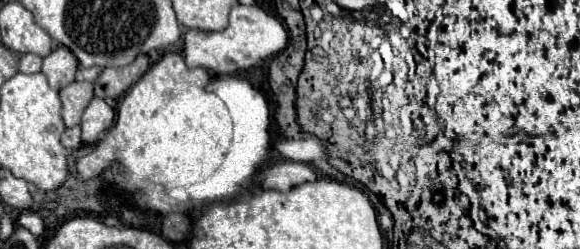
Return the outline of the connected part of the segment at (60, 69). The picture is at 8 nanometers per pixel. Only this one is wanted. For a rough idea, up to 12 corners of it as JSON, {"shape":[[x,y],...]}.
{"shape":[[57,47],[43,59],[43,73],[55,91],[75,81],[77,57]]}

